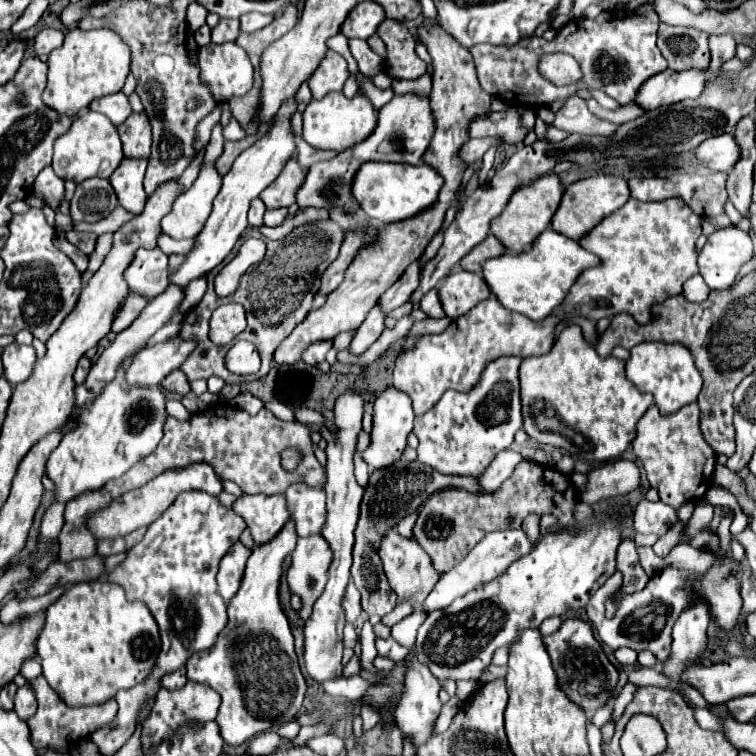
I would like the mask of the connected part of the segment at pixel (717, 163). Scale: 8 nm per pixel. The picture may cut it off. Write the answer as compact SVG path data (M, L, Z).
M722 133L700 143L696 149L696 159L712 171L730 171L740 159L740 145L732 133Z

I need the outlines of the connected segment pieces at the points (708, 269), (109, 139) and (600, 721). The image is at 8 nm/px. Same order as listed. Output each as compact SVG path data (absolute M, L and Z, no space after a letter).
M724 227L708 235L704 249L698 255L700 275L710 289L728 289L740 267L754 257L754 245L746 231Z
M84 111L74 119L72 127L62 137L56 139L52 167L54 167L54 173L64 181L80 183L88 177L108 179L122 159L124 159L122 143L116 133L116 127L108 121L108 117L96 111Z
M608 701L608 705L604 705L604 709L598 709L598 711L594 713L594 717L592 717L594 725L596 725L596 727L602 727L606 721L612 719L612 713L614 713L614 701Z

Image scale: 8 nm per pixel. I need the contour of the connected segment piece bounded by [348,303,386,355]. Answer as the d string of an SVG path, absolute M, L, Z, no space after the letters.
M380 303L374 305L374 309L364 319L364 323L356 329L356 335L354 335L354 339L352 339L352 343L350 343L348 349L352 353L356 353L356 355L364 353L382 335L382 331L384 331L384 319L386 317L384 317L384 313L380 313Z

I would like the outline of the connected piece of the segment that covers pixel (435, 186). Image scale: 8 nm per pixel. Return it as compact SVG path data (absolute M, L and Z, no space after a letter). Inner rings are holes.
M364 163L352 179L352 197L366 213L366 217L378 225L390 225L414 217L430 207L444 179L428 165L404 165L404 163Z

